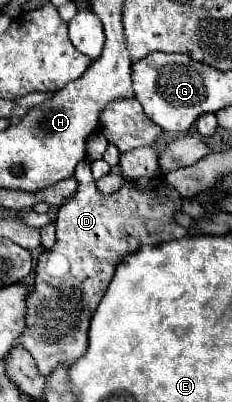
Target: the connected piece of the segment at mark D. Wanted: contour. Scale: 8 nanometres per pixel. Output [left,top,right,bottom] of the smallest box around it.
[18,159,188,375]

